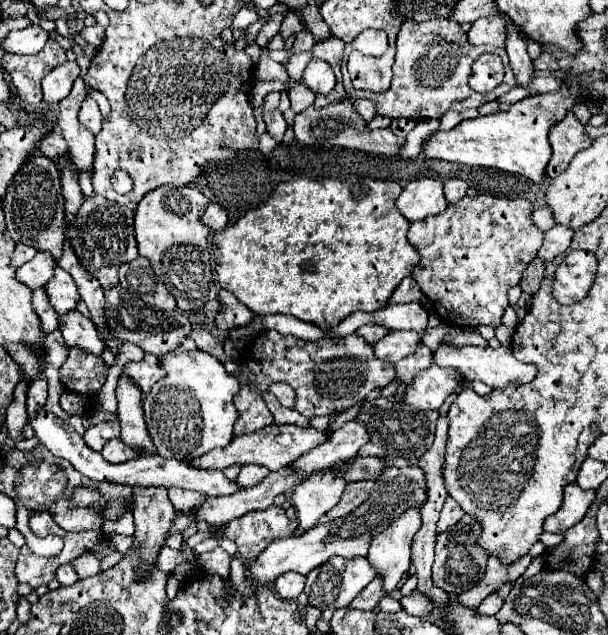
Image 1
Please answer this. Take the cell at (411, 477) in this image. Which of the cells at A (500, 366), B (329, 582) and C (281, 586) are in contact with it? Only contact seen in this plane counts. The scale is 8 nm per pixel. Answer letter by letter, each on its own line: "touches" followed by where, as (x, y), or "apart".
A: apart
B: touches (336, 555)
C: touches (288, 572)

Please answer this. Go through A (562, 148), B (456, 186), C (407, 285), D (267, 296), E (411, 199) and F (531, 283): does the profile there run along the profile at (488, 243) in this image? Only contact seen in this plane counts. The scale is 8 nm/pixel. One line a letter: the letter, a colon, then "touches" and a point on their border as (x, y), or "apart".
A: apart
B: touches (457, 201)
C: touches (417, 285)
D: touches (413, 245)
E: touches (430, 216)
F: touches (524, 269)

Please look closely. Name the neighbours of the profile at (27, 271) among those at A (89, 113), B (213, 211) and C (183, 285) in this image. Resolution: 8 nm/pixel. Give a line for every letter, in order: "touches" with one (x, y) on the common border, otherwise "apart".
A: apart
B: apart
C: apart

